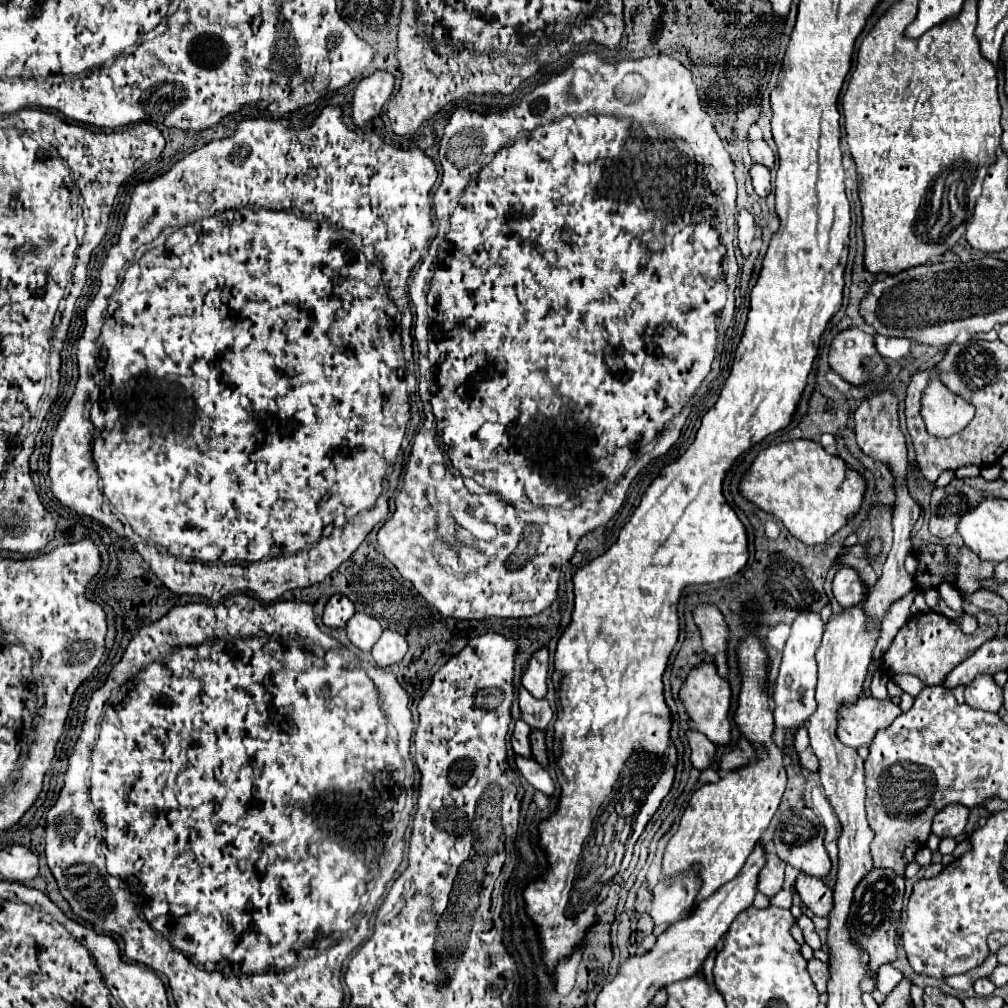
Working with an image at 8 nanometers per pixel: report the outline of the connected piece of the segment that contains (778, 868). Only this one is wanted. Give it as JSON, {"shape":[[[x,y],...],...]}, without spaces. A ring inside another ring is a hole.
{"shape":[[[765,851],[765,865],[757,877],[757,891],[767,897],[775,895],[783,885],[783,877],[785,877],[785,863],[779,861],[779,857],[775,857],[773,851]]]}

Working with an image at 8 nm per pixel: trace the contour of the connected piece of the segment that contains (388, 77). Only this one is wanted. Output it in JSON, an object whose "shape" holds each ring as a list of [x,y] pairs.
{"shape":[[[375,71],[357,83],[353,95],[353,121],[357,127],[365,127],[381,113],[381,107],[393,91],[393,85],[395,77],[389,71]]]}

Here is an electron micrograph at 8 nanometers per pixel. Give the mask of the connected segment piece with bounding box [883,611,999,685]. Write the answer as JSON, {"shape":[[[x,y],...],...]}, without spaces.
{"shape":[[[927,611],[927,613],[913,615],[899,629],[893,645],[883,655],[885,673],[889,673],[889,675],[911,673],[911,675],[917,675],[925,685],[941,685],[943,679],[947,677],[947,673],[951,673],[951,669],[955,669],[955,665],[959,665],[961,661],[971,657],[971,653],[975,653],[975,649],[979,649],[979,645],[983,645],[985,641],[989,641],[997,635],[999,625],[997,625],[995,615],[991,615],[987,611],[979,611],[975,615],[975,619],[977,619],[977,629],[967,635],[961,631],[957,619],[947,619],[941,613]]]}

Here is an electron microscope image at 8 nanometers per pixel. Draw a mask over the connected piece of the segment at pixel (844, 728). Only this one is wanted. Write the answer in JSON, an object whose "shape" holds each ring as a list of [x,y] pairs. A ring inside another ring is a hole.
{"shape":[[[859,697],[857,703],[839,707],[839,725],[837,737],[843,745],[859,749],[869,745],[877,733],[899,717],[901,709],[891,699],[873,699],[873,697]]]}

